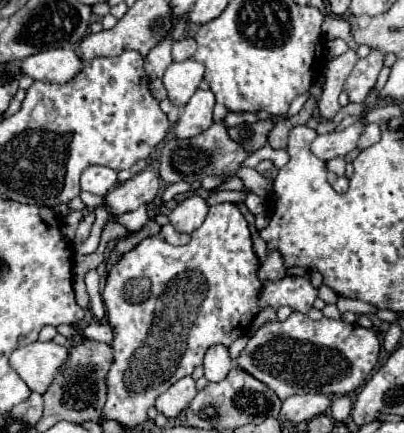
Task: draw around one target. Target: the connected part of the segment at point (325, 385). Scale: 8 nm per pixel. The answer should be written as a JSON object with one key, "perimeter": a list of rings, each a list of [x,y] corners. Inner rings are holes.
{"perimeter":[[[292,313],[286,321],[264,323],[238,357],[238,367],[268,385],[282,401],[302,393],[348,395],[356,391],[376,367],[380,341],[372,329],[342,319],[320,321]]]}

